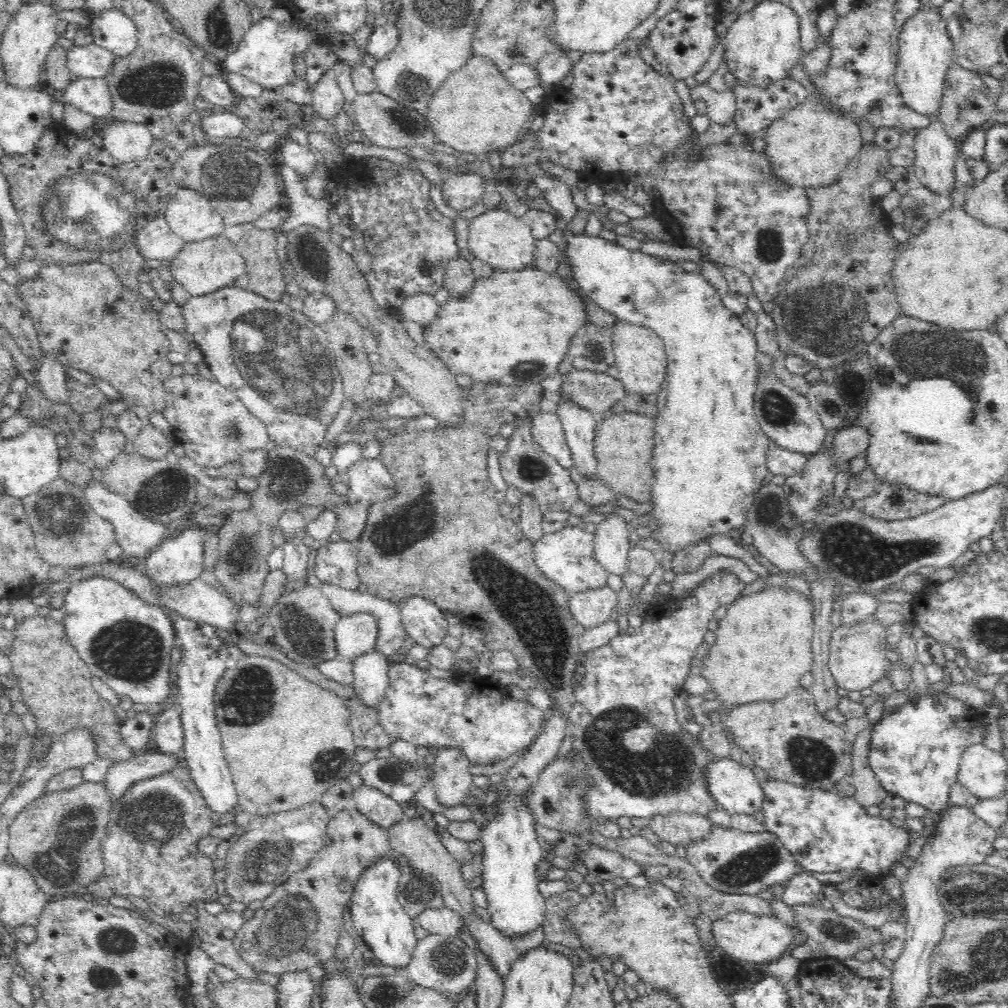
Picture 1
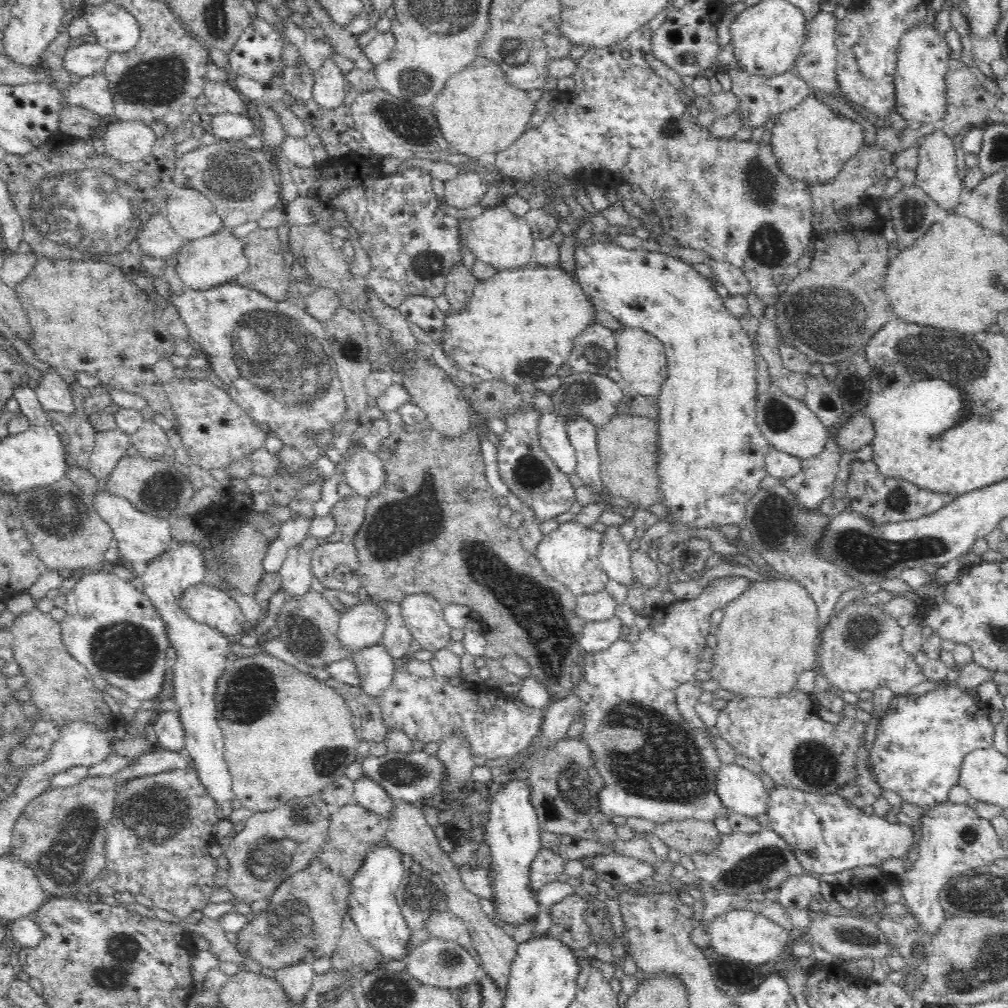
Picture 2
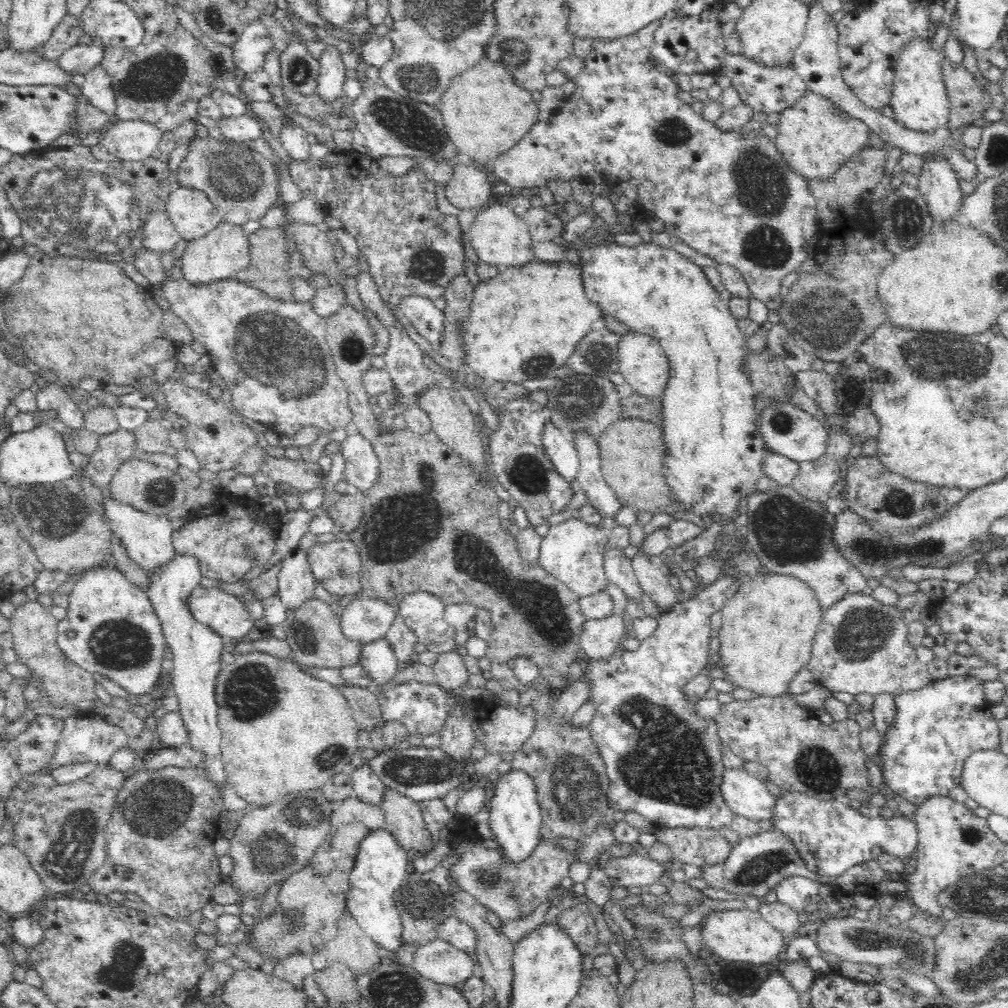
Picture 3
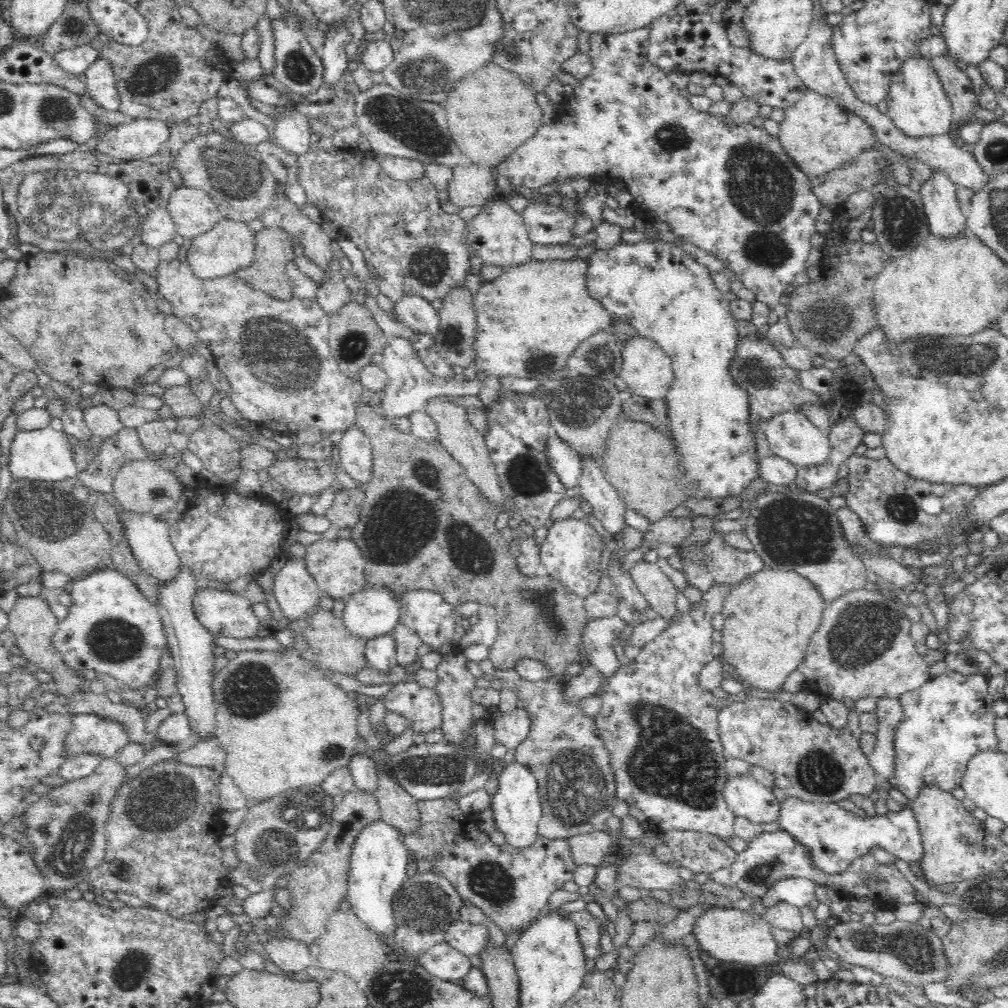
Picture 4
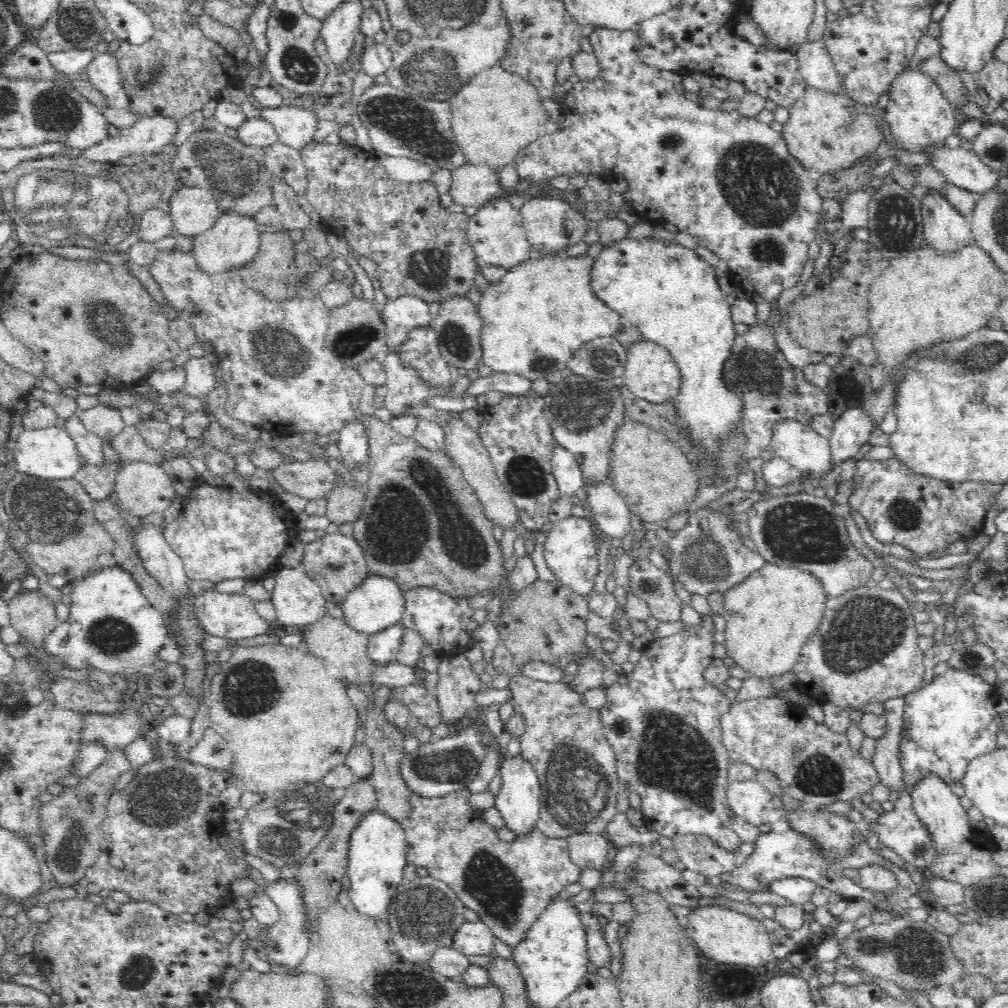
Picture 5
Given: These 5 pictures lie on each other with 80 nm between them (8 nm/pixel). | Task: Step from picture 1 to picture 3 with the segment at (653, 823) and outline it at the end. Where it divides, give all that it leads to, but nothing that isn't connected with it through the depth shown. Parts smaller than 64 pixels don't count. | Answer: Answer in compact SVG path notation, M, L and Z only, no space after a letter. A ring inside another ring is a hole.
M676 826L661 828L655 832L656 839L668 845L674 857L683 864L699 869L706 864L722 862L728 856L730 848L722 830L703 828L702 826Z

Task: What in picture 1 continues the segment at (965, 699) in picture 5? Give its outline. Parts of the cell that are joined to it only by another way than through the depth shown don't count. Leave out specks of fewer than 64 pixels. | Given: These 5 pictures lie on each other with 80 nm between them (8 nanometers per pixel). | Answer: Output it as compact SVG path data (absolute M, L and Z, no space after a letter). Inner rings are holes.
M937 692L909 700L896 712L881 717L871 732L867 759L882 787L888 793L904 799L906 803L916 803L925 807L929 815L948 809L950 790L958 783L962 753L972 743L982 743L984 738L986 725L983 720L976 719L978 714L971 712L971 709L972 706L944 692Z

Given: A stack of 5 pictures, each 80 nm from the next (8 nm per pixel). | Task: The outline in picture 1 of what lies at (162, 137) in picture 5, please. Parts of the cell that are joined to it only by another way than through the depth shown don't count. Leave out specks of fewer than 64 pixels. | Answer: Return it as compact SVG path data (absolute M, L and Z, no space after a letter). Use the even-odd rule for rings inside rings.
M120 120L110 121L100 135L102 148L122 164L145 159L154 140L147 126Z

